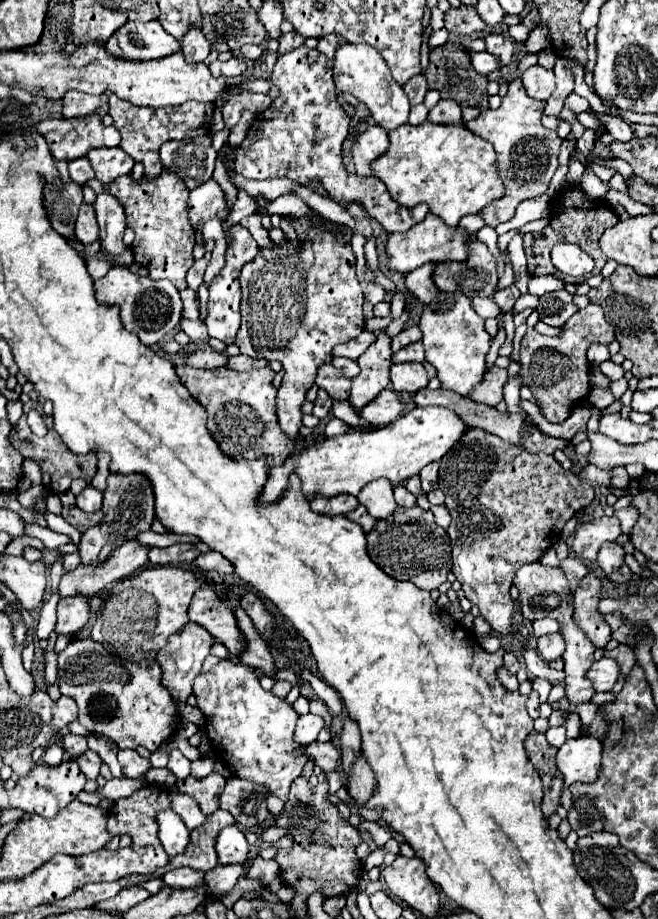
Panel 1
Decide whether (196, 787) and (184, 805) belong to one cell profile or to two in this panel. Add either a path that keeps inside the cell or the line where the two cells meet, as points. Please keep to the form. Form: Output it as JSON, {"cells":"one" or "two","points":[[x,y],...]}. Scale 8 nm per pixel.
{"cells":"two","points":[[176,785],[182,794],[187,794],[198,802],[200,810],[207,817]]}

